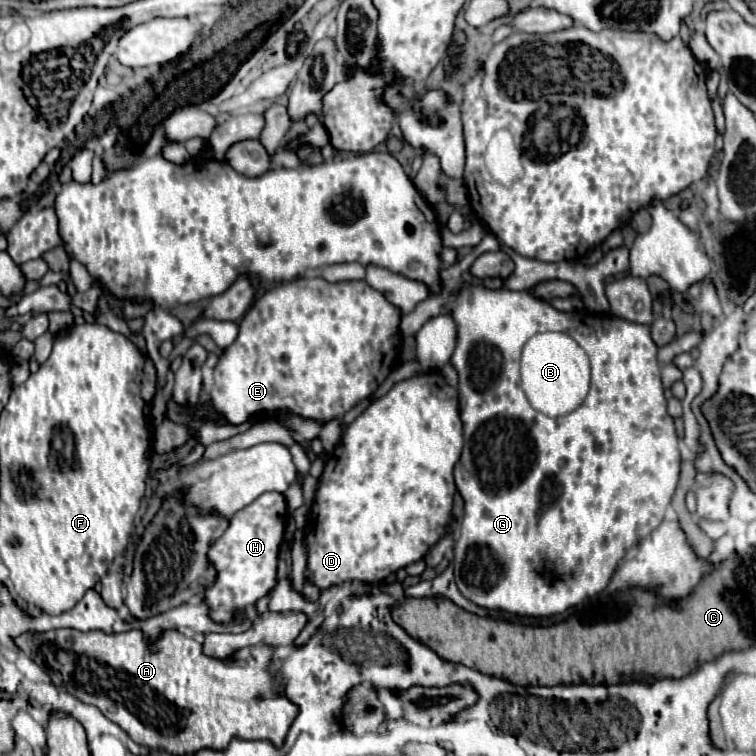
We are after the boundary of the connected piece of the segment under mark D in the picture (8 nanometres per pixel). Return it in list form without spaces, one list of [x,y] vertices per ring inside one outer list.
[[[416,374],[390,388],[344,428],[342,442],[326,458],[316,500],[310,510],[310,524],[304,528],[308,548],[306,574],[318,588],[344,580],[382,582],[398,568],[404,568],[428,554],[446,534],[452,518],[454,464],[462,452],[462,420],[458,412],[458,390],[442,374]]]

